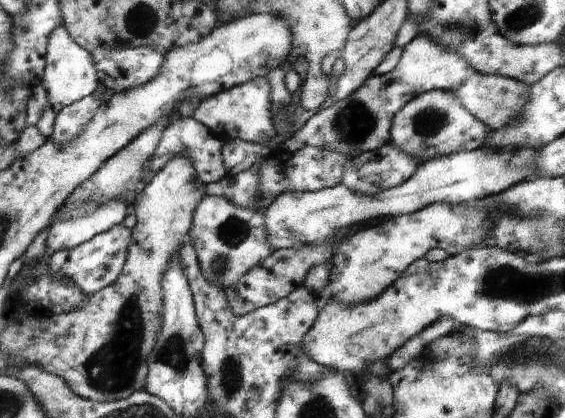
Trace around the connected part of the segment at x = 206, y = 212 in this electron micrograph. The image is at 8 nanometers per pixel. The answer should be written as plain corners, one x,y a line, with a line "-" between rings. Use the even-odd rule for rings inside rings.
204,195
196,207
187,237
192,239
204,277
224,291
236,285
246,271
256,266
256,263
264,262
275,251
272,245
268,245
262,211
238,207
226,197
218,195

